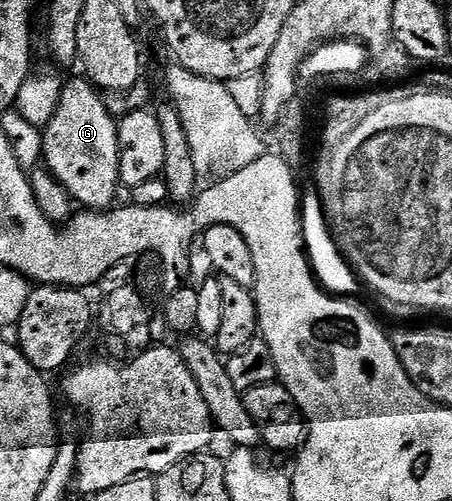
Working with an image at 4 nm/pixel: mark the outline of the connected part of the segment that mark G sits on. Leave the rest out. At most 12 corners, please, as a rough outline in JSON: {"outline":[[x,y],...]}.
{"outline":[[88,79],[64,85],[48,167],[78,200],[121,184],[119,124]]}

